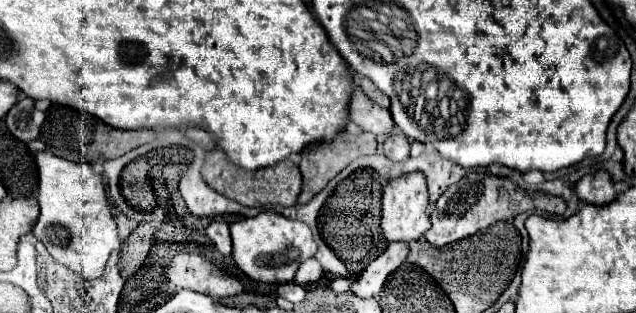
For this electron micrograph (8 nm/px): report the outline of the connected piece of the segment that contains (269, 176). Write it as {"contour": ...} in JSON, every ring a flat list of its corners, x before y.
{"contour":[[215,148,211,152,207,152,207,160,203,166,203,178,207,180,207,184,217,190,219,194,225,194,231,200,241,202,243,206,261,206,261,204,283,204,283,206,295,206,297,198,301,194,303,188,303,180,301,180,301,172,295,164,287,164,287,162,277,162,275,166,267,166,263,168,263,182,259,182,257,176,249,176,249,174,241,174,243,168,233,166,231,160,223,154,223,150]]}

